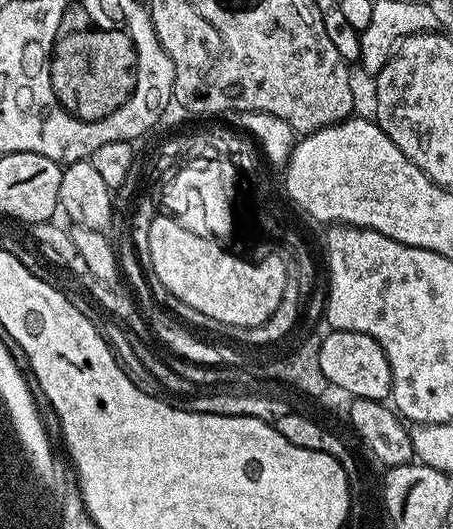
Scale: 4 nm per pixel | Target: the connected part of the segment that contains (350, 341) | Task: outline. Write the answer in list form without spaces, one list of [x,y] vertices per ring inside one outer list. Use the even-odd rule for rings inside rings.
[[[329,330],[321,339],[319,361],[330,387],[338,386],[343,393],[349,394],[350,399],[366,398],[385,402],[393,393],[391,364],[387,364],[383,348],[379,348],[379,344],[363,332]]]

